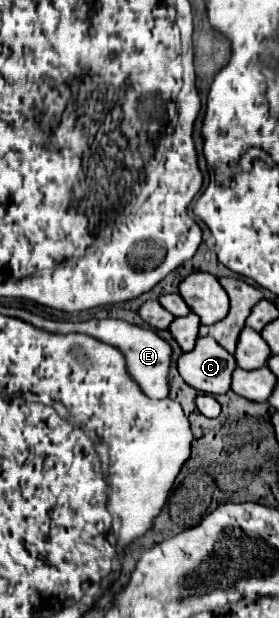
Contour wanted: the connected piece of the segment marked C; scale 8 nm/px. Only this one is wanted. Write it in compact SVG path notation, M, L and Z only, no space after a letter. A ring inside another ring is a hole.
M198 338L196 348L178 360L178 372L186 384L206 394L226 394L232 386L236 358L212 338Z

